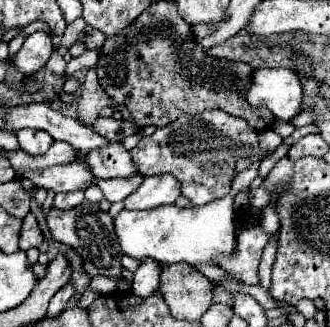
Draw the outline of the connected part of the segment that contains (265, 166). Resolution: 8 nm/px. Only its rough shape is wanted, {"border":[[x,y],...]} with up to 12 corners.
{"border":[[285,144],[261,161],[258,176],[265,178],[278,160],[287,156]]}

